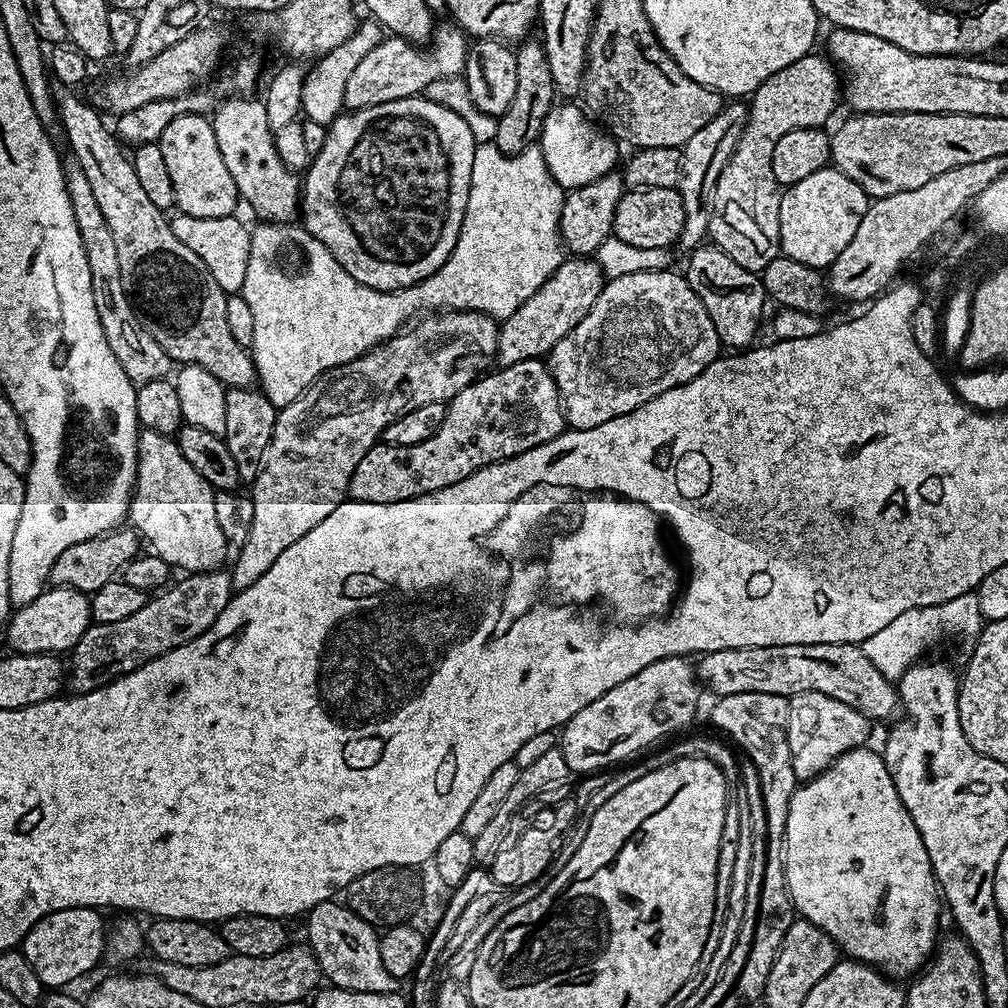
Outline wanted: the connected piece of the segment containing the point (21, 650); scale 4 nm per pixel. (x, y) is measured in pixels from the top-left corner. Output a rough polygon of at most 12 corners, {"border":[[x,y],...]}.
{"border":[[76,588],[11,613],[13,653],[68,654],[92,623]]}

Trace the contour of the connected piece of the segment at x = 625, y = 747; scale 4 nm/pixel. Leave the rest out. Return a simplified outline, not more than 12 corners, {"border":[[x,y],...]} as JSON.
{"border":[[662,658],[563,724],[593,774],[696,716],[693,661]]}

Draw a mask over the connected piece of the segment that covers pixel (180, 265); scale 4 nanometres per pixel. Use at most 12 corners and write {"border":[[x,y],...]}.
{"border":[[96,192],[122,290],[177,365],[257,383],[229,293],[143,192]]}

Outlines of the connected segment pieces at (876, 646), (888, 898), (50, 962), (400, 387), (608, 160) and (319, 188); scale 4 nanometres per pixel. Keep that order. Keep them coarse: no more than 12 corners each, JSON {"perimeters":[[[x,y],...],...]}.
{"perimeters":[[[976,594],[916,607],[864,640],[888,680],[943,637],[979,635]],[[879,751],[790,798],[793,909],[892,978],[942,897]],[[95,908],[42,918],[22,945],[48,990],[80,980],[106,952]],[[444,310],[279,409],[230,568],[254,586],[390,422],[453,400],[497,321]],[[553,105],[538,147],[561,188],[620,160],[616,138],[579,105]],[[423,94],[345,111],[304,232],[398,292],[456,245],[477,142]]]}

